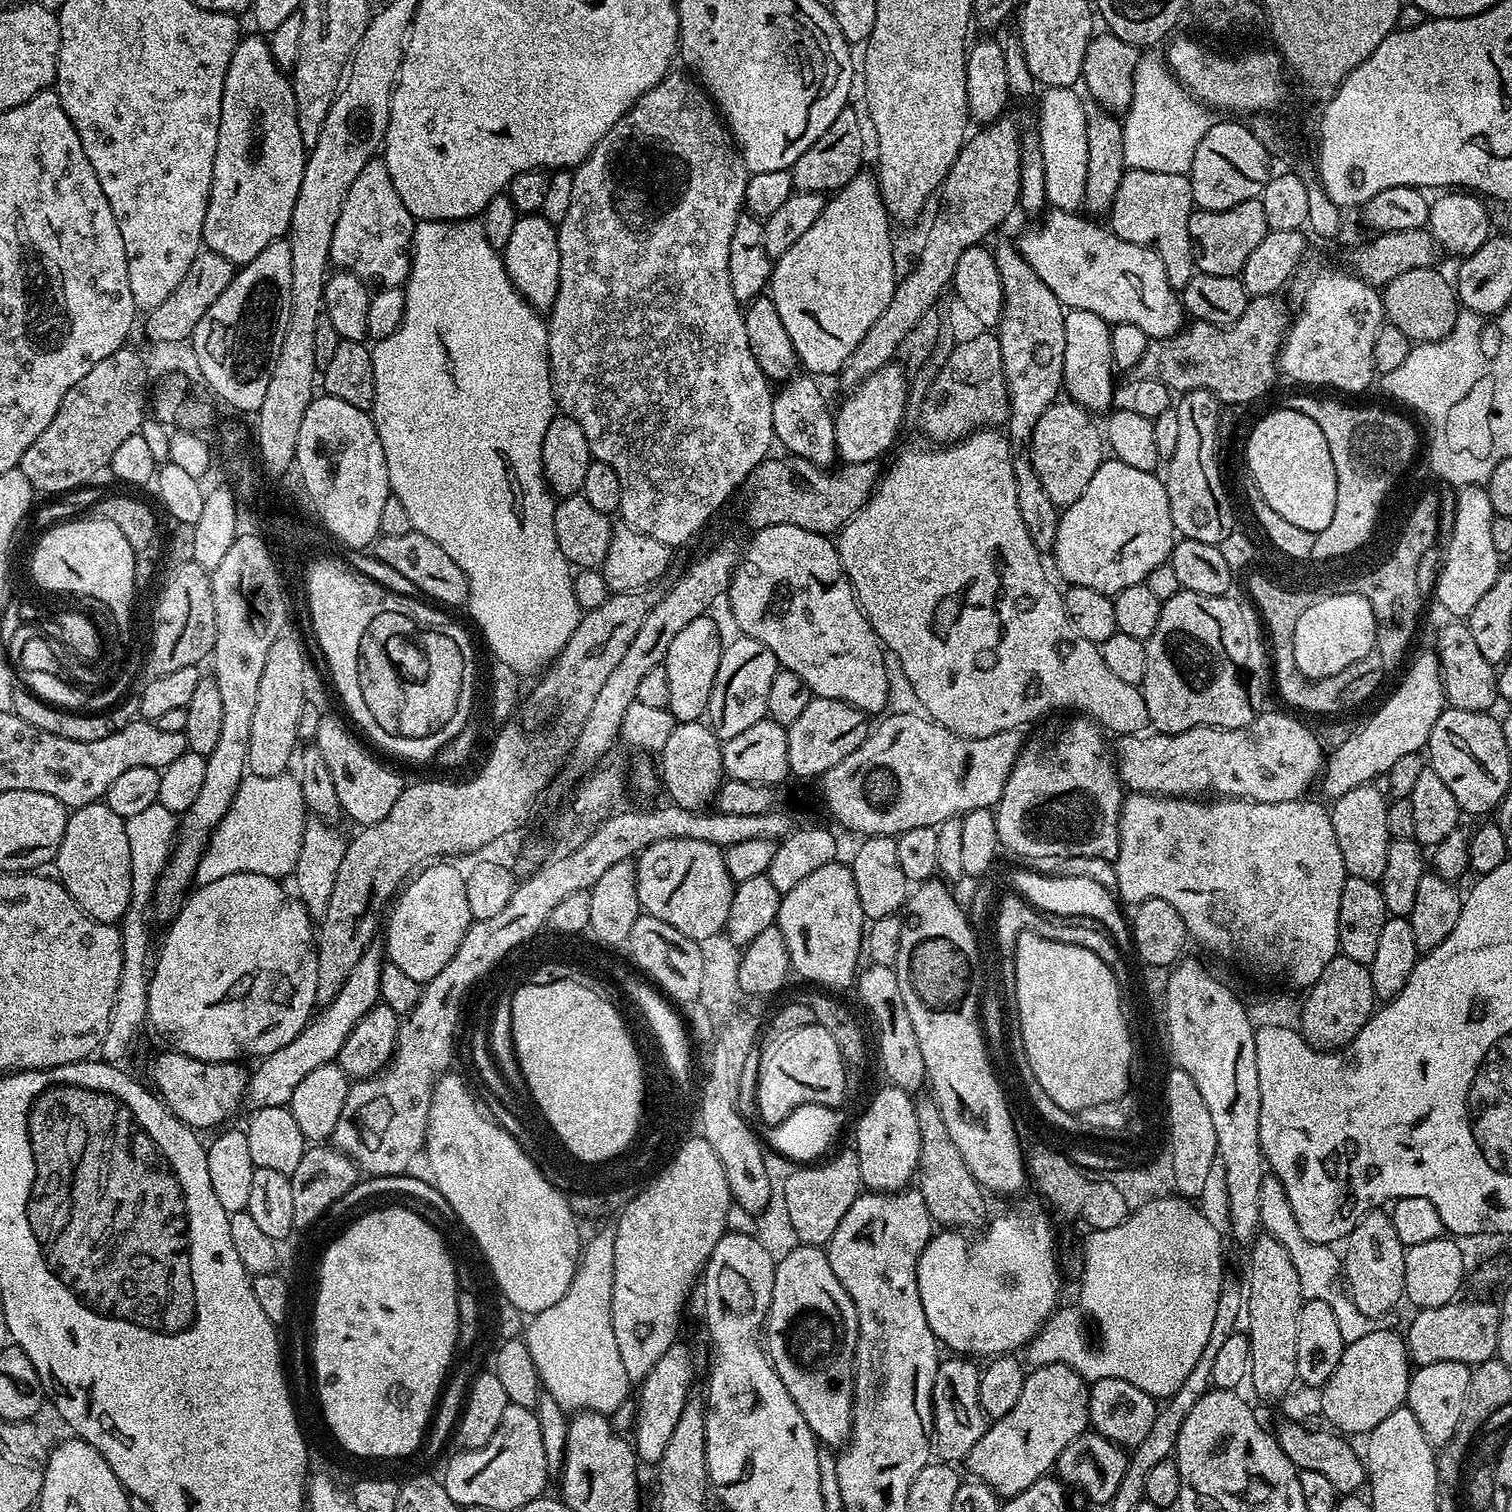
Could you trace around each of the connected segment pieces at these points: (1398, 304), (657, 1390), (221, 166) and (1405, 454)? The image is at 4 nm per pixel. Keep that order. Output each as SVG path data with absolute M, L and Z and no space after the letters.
M1436 266L1406 270L1406 274L1398 274L1398 278L1383 285L1385 321L1398 326L1398 330L1402 330L1410 341L1429 344L1446 338L1450 330L1454 330L1454 322L1460 316L1462 308L1458 303L1457 289L1440 270Z
M677 1342L662 1354L662 1358L655 1362L654 1368L646 1375L644 1381L638 1385L640 1401L635 1401L636 1440L634 1447L637 1457L652 1466L659 1465L662 1450L666 1450L666 1442L670 1442L670 1434L674 1434L674 1426L686 1406L689 1396L693 1395L692 1379L696 1376L696 1368L692 1365L692 1356L683 1342Z
M245 35L230 58L230 70L226 70L226 86L222 94L222 118L218 130L218 150L214 154L212 189L208 195L208 209L204 219L203 247L222 254L237 266L249 264L270 242L281 239L287 233L294 202L302 186L306 142L298 130L296 99L292 81L285 69L274 62L272 51L263 35Z
M1292 394L1287 397L1286 404L1296 404L1296 410L1318 422L1322 434L1326 434L1330 458L1334 458L1336 520L1330 518L1332 528L1326 526L1328 532L1316 533L1320 540L1320 544L1314 542L1316 556L1325 557L1354 546L1363 549L1376 528L1380 506L1387 498L1392 483L1403 474L1404 467L1416 452L1415 426L1406 417L1387 412L1384 408L1359 408L1356 404L1343 404L1340 400L1319 400L1316 394L1310 394L1307 400Z

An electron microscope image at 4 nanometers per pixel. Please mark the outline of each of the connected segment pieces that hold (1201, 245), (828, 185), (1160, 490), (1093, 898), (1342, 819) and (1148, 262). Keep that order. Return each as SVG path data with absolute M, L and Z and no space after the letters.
M1259 198L1238 202L1238 206L1230 206L1230 210L1193 211L1190 218L1190 242L1197 272L1223 276L1239 274L1244 269L1246 258L1250 258L1254 246L1262 242L1269 230L1266 210L1262 210Z
M846 106L830 122L826 134L798 158L790 169L792 173L792 187L797 192L823 192L825 194L835 194L839 192L846 182L850 182L854 177L861 175L864 164L864 132L860 129L860 120L851 112L851 107Z
M1115 458L1105 459L1094 470L1094 478L1082 490L1078 502L1067 505L1061 511L1052 543L1051 559L1056 559L1056 568L1068 586L1090 586L1102 594L1116 597L1126 586L1144 583L1154 566L1169 563L1174 543L1174 529L1170 518L1170 502L1164 480L1156 472L1137 470Z
M1016 870L1010 878L1013 891L1037 911L1058 918L1090 919L1110 933L1117 947L1124 948L1131 943L1130 926L1120 910L1121 905L1111 889L1108 890L1100 881L1090 876L1046 876L1032 870Z
M1372 782L1359 784L1346 794L1331 801L1334 838L1338 838L1338 850L1342 850L1342 862L1348 876L1379 881L1386 869L1386 856L1390 837L1386 830L1386 810L1389 801L1375 789Z
M1052 208L1045 211L1043 216L1041 224L1026 229L1018 239L1020 256L1034 270L1034 274L1038 274L1042 282L1046 282L1050 294L1054 294L1054 298L1058 298L1065 309L1090 310L1090 314L1098 314L1098 318L1102 318L1110 326L1138 326L1138 330L1142 330L1149 341L1172 336L1185 327L1186 313L1181 293L1170 286L1166 278L1166 266L1162 266L1162 258L1158 258L1154 249L1126 242L1114 235L1111 227L1104 225L1103 228L1100 224L1083 220L1083 215L1075 212Z

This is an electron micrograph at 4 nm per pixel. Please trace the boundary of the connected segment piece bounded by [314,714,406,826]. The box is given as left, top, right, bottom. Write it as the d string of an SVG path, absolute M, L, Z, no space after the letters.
M325 714L322 722L318 722L318 734L314 747L322 750L322 758L326 758L326 766L330 766L330 778L334 778L334 790L338 790L338 802L341 813L356 823L356 826L367 826L382 822L394 802L398 802L398 794L406 787L396 772L391 772L384 764L379 764L354 737L348 733L349 725L336 716Z

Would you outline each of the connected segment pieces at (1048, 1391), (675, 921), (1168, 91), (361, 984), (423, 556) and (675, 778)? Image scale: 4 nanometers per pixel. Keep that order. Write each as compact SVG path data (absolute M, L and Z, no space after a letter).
M1041 1364L1033 1367L1025 1375L1022 1395L1014 1405L1014 1410L1002 1418L991 1421L988 1429L974 1442L974 1448L966 1457L966 1465L972 1471L971 1475L981 1484L988 1485L997 1496L1007 1498L1022 1494L1034 1482L1041 1480L1055 1469L1056 1460L1074 1442L1074 1438L1089 1431L1088 1423L1088 1389L1089 1385L1077 1372L1065 1364Z
M666 838L641 852L635 865L638 902L647 915L670 922L691 940L711 941L724 932L734 882L726 870L723 848L694 838Z
M1155 51L1141 53L1133 72L1133 92L1131 104L1122 118L1123 162L1127 169L1151 170L1162 174L1187 175L1194 160L1198 144L1214 122L1211 109L1201 104L1180 80L1173 75L1165 57Z
M379 943L369 944L368 949L358 958L358 966L350 970L346 978L346 986L326 1005L323 1005L309 1019L308 1025L300 1031L282 1050L274 1050L274 1054L263 1057L256 1069L251 1069L248 1077L247 1103L253 1109L279 1108L291 1105L294 1090L298 1090L302 1078L318 1070L318 1066L326 1066L335 1061L336 1055L342 1050L346 1038L350 1038L350 1030L358 1026L358 1022L371 1008L375 1008L380 1000L380 968L386 962L386 952Z
M415 530L410 534L390 534L389 536L381 534L372 541L370 552L376 555L378 563L385 564L392 572L397 572L406 583L413 584L421 592L417 592L421 597L437 605L463 605L468 599L466 574L462 574L462 570L458 570L458 562L454 562L454 558L450 558L450 554L446 554L446 550L438 546L438 542L430 542L426 534Z
M695 720L685 724L677 723L671 731L666 746L658 753L658 776L662 788L668 791L667 799L686 810L705 811L720 793L720 785L726 779L722 754L722 742L713 734L707 723Z

